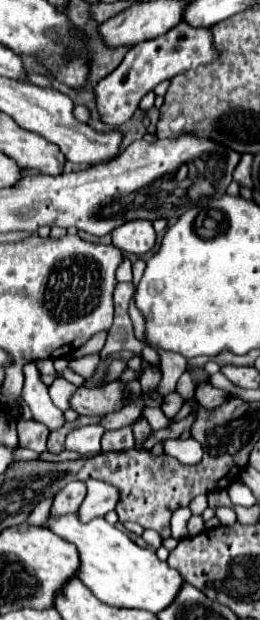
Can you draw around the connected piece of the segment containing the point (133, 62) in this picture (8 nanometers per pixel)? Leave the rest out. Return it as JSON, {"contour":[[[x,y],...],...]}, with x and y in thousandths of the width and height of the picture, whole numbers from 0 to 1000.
{"contour":[[[708,34],[600,63],[577,63],[508,76],[485,85],[477,98],[423,121],[385,127],[362,140],[362,163],[369,163],[385,195],[438,208],[462,205],[515,185],[538,160],[562,150],[577,150],[608,134],[662,127],[669,121],[692,121],[700,115],[808,102],[831,92],[838,92],[838,82],[823,79],[808,66],[808,47],[746,47]]]}

